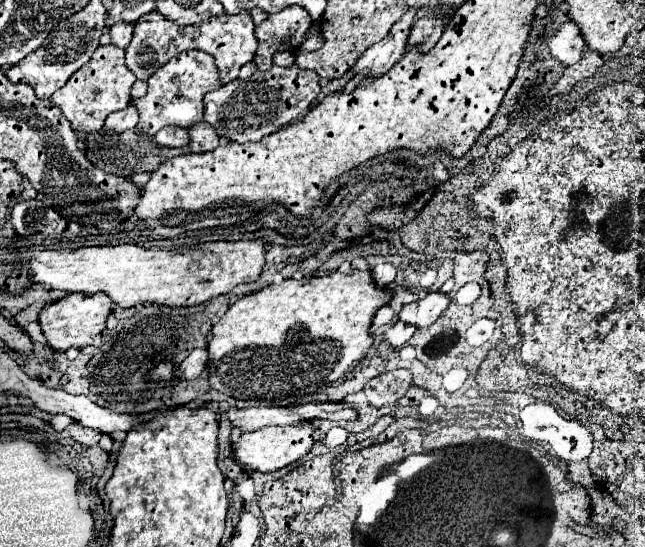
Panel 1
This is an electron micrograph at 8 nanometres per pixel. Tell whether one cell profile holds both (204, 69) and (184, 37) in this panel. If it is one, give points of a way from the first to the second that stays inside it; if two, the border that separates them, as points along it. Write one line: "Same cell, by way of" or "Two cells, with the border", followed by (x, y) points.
Two cells, with the border (147, 82), (170, 59), (177, 57), (180, 53), (189, 52), (189, 50), (200, 50), (209, 53), (209, 56), (215, 59), (221, 86)

